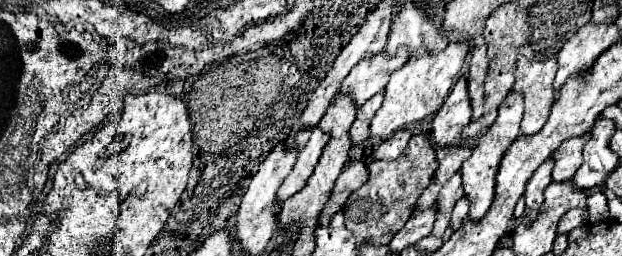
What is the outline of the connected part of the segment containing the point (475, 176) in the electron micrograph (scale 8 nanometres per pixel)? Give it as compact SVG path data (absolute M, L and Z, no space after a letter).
M510 92L500 104L500 112L498 112L496 122L488 128L486 134L482 134L482 138L478 140L478 146L474 148L472 156L462 164L462 186L464 186L466 198L470 200L470 218L472 220L480 220L492 204L494 186L496 186L496 172L498 172L498 166L500 166L500 160L502 160L506 148L520 136L522 112L524 112L522 94Z

